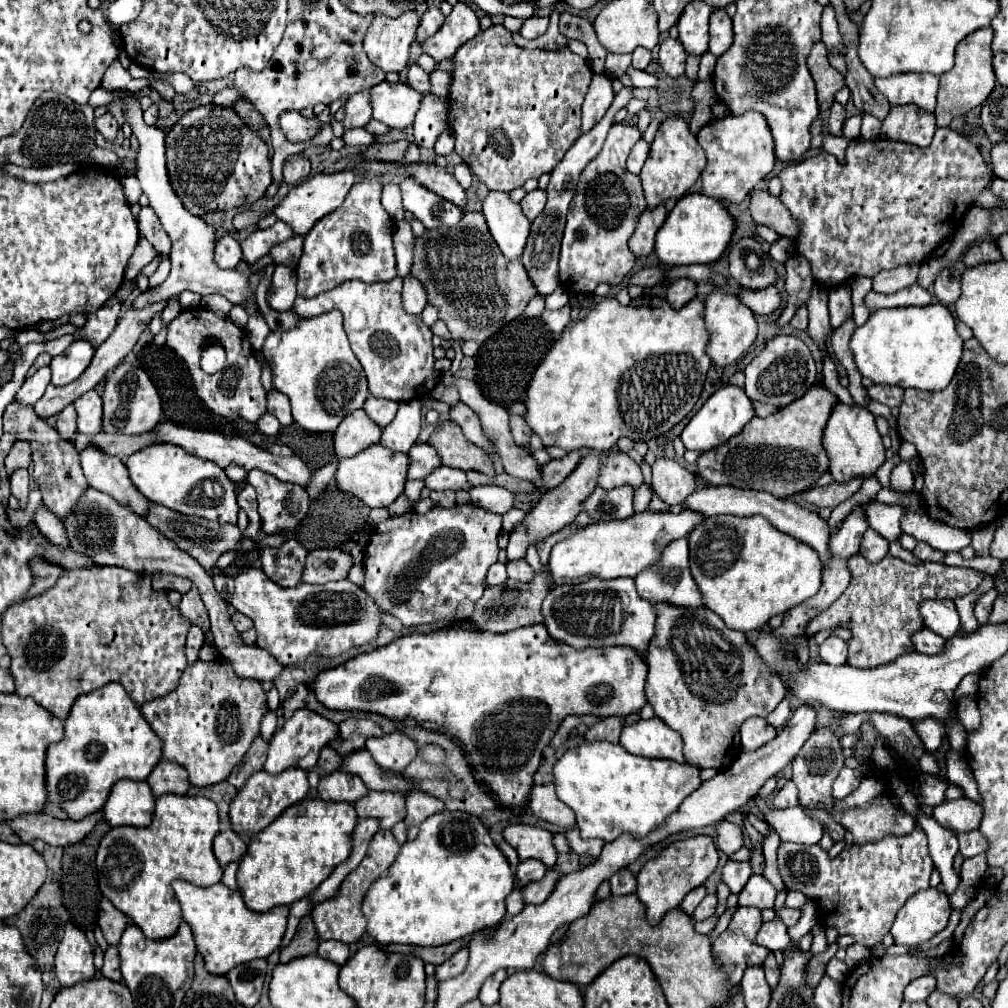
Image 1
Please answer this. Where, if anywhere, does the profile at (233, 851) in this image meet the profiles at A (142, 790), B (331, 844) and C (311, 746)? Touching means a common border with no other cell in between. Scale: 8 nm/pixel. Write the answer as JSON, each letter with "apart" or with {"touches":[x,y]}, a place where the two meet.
{"A":"apart","B":{"touches":[245,849]},"C":"apart"}

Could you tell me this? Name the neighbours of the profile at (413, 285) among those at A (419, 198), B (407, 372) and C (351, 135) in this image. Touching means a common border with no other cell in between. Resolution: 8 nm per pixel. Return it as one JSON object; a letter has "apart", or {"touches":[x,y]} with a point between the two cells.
{"A":"apart","B":{"touches":[401,301]},"C":"apart"}

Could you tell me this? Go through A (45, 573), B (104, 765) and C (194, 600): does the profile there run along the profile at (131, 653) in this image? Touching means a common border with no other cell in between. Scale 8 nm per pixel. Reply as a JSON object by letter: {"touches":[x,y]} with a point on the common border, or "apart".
{"A":{"touches":[52,586]},"B":{"touches":[99,687]},"C":{"touches":[184,616]}}

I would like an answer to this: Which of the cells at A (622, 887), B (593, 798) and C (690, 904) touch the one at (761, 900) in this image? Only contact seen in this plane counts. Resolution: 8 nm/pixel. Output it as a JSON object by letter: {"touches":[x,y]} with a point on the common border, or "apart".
{"A":"apart","B":"apart","C":"apart"}

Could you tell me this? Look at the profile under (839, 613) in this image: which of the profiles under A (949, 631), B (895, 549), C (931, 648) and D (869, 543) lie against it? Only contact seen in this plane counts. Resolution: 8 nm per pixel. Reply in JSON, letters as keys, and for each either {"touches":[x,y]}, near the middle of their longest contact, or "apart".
{"A":{"touches":[931,600]},"B":{"touches":[903,559]},"C":{"touches":[913,638]},"D":{"touches":[870,562]}}

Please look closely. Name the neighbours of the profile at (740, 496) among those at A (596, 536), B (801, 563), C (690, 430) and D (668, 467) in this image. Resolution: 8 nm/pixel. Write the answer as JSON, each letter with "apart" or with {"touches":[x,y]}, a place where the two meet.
{"A":{"touches":[696,511]},"B":{"touches":[776,529]},"C":"apart","D":{"touches":[687,495]}}

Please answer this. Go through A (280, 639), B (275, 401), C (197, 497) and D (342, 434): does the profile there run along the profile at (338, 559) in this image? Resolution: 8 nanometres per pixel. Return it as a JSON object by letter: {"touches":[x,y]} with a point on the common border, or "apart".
{"A":{"touches":[323,583]},"B":"apart","C":"apart","D":"apart"}

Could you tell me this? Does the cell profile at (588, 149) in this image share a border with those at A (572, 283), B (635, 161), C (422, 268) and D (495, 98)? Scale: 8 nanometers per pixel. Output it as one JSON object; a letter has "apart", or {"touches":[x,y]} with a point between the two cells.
{"A":{"touches":[570,202]},"B":"apart","C":{"touches":[530,278]},"D":{"touches":[566,152]}}

